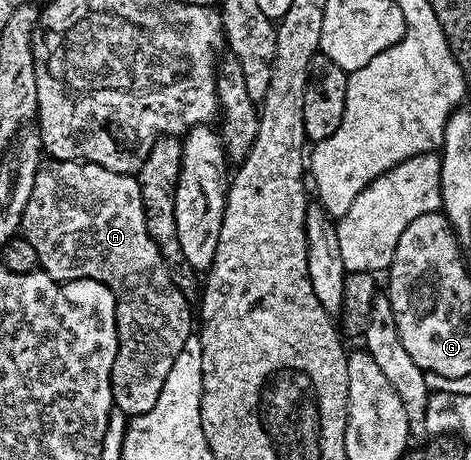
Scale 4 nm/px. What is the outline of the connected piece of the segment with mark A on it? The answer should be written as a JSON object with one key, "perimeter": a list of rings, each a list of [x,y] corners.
{"perimeter":[[[54,160],[49,164],[51,166],[43,165],[39,169],[38,175],[34,178],[32,196],[28,196],[28,204],[22,213],[21,237],[26,238],[28,244],[32,244],[32,248],[36,248],[38,265],[48,277],[54,278],[57,282],[75,282],[81,278],[91,278],[97,282],[102,282],[114,293],[114,299],[118,302],[118,311],[116,312],[118,355],[112,364],[112,396],[114,397],[115,407],[121,410],[123,414],[127,416],[143,414],[153,408],[156,400],[160,400],[164,384],[174,370],[174,358],[180,356],[180,352],[184,348],[184,340],[188,340],[192,336],[192,330],[190,330],[190,306],[186,303],[189,302],[187,295],[182,294],[180,288],[176,288],[176,284],[172,284],[168,268],[165,262],[162,261],[160,248],[154,243],[152,236],[148,236],[146,203],[142,201],[142,186],[134,174],[112,172],[100,164],[92,164],[91,162],[60,162]]]}

